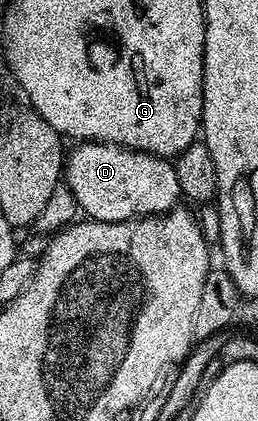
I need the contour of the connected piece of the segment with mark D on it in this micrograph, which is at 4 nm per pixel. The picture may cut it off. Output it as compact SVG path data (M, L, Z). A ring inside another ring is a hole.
M80 142L79 144L73 145L70 153L66 158L66 165L64 167L63 177L66 179L66 184L70 188L70 192L74 192L74 200L76 201L77 207L81 211L84 210L89 219L93 222L121 222L122 220L130 220L131 218L143 218L150 214L165 214L168 210L177 209L178 203L181 201L182 195L178 188L178 176L176 175L175 165L169 159L159 158L153 154L147 154L141 150L128 150L125 146L115 146L113 142Z

